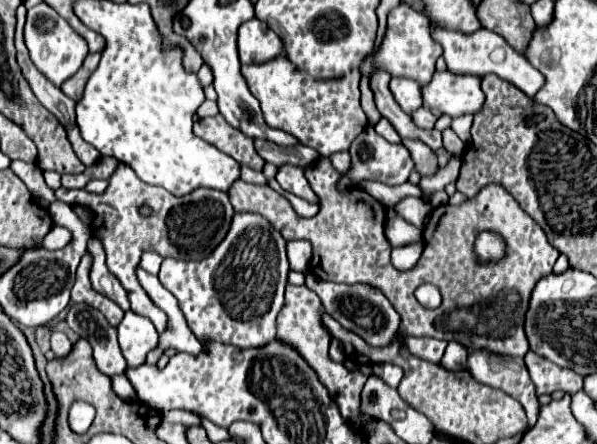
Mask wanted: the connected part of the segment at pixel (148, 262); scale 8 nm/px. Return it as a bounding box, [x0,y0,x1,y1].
[141,253,163,275]

